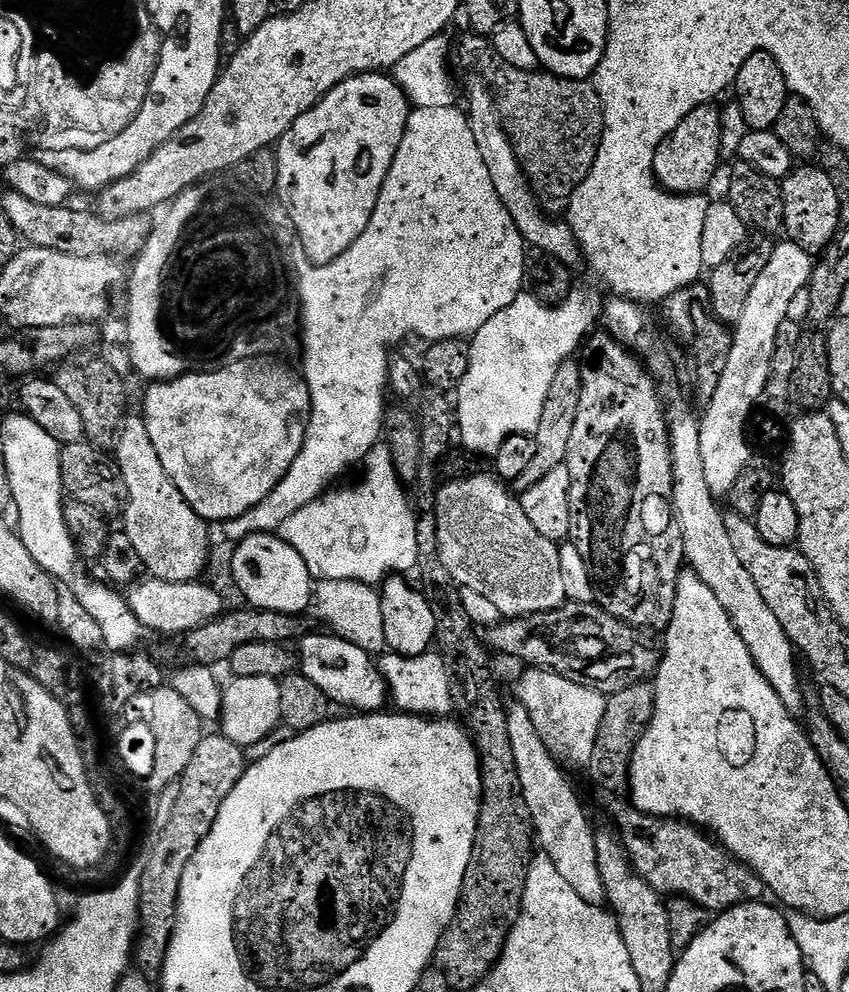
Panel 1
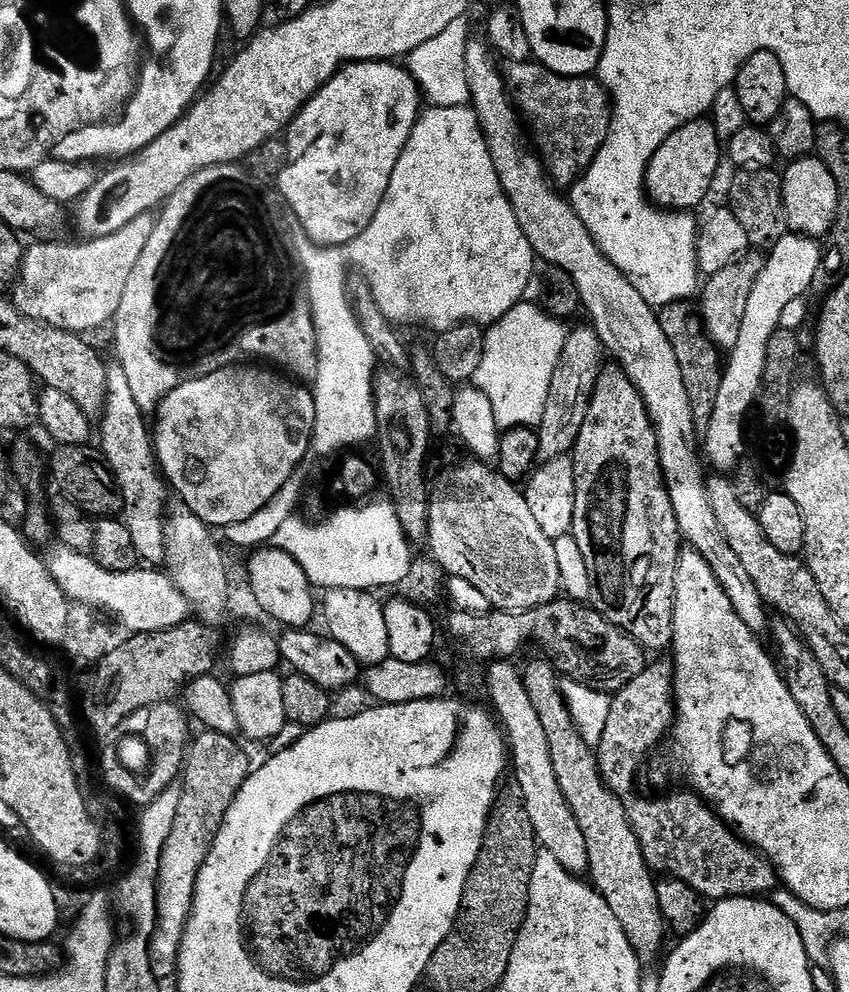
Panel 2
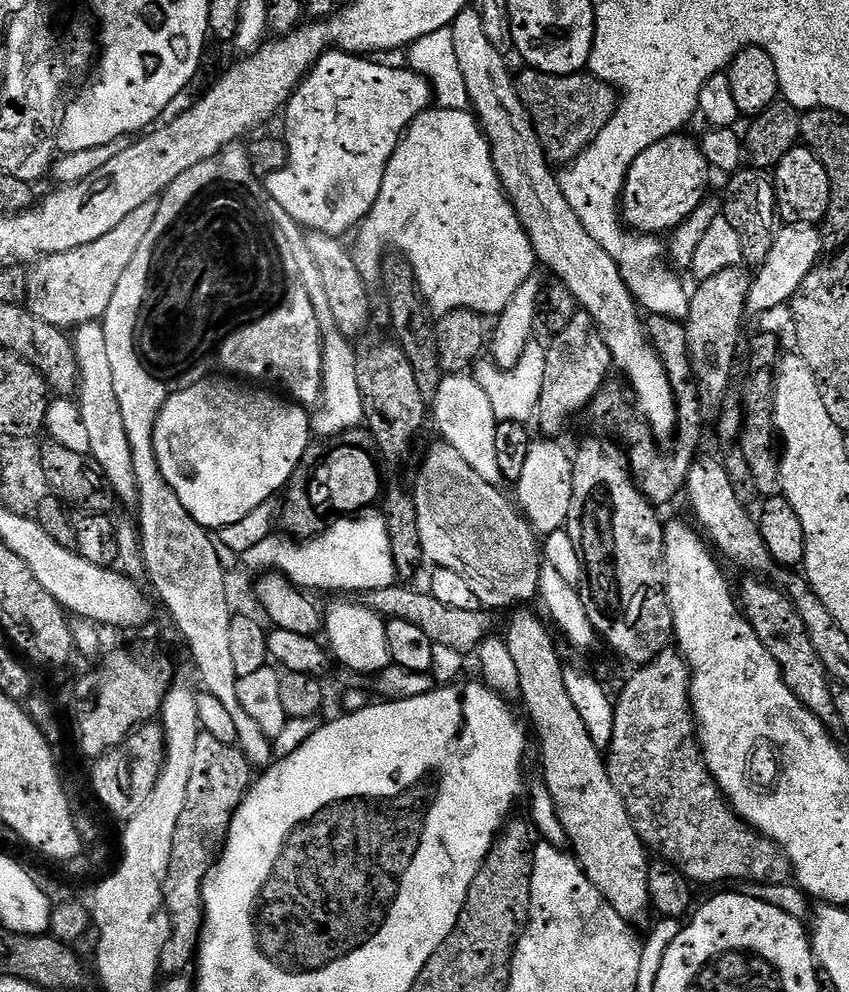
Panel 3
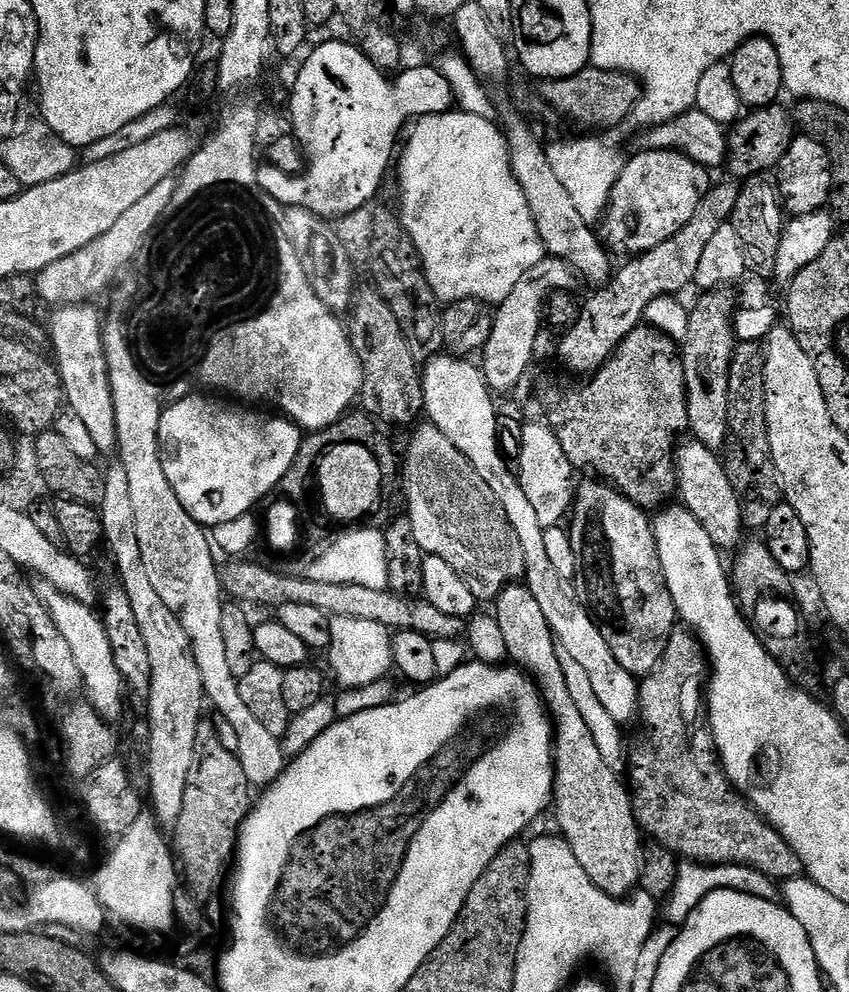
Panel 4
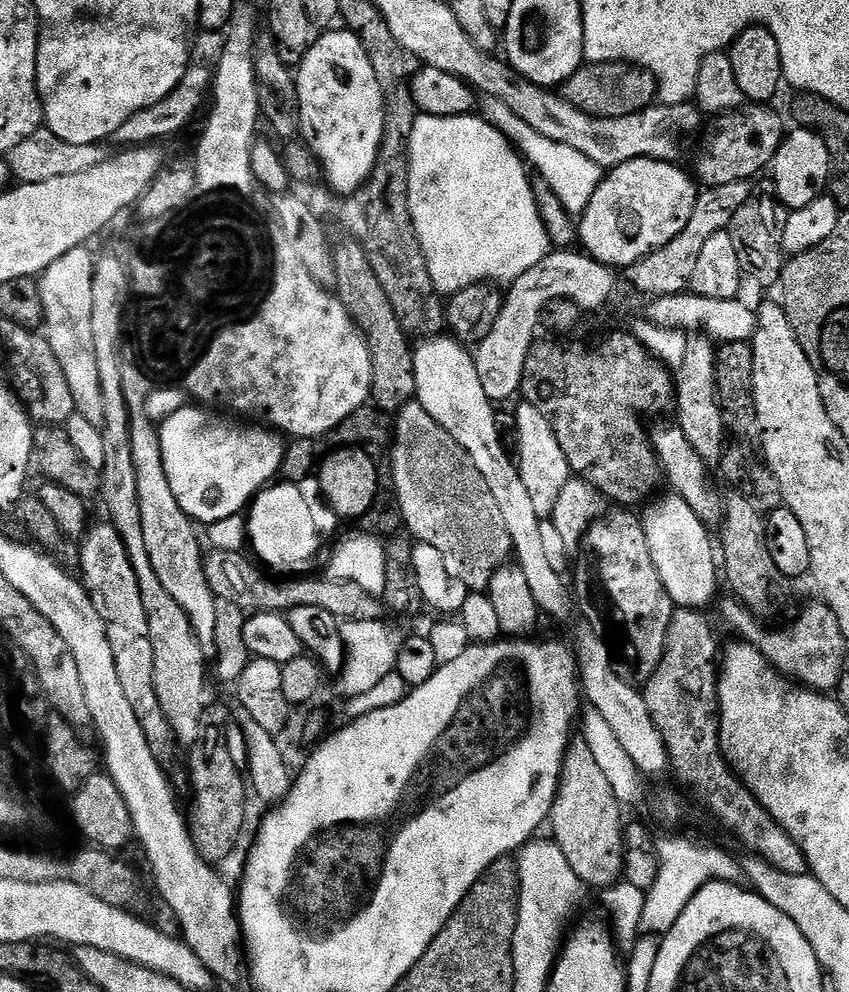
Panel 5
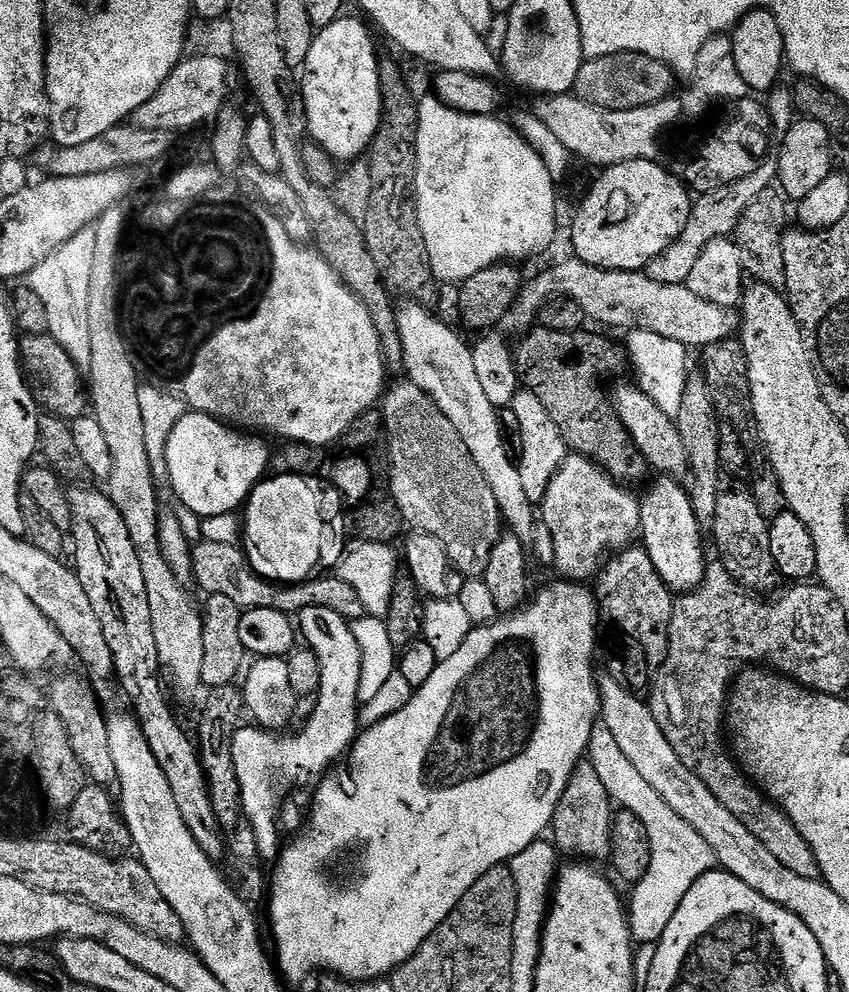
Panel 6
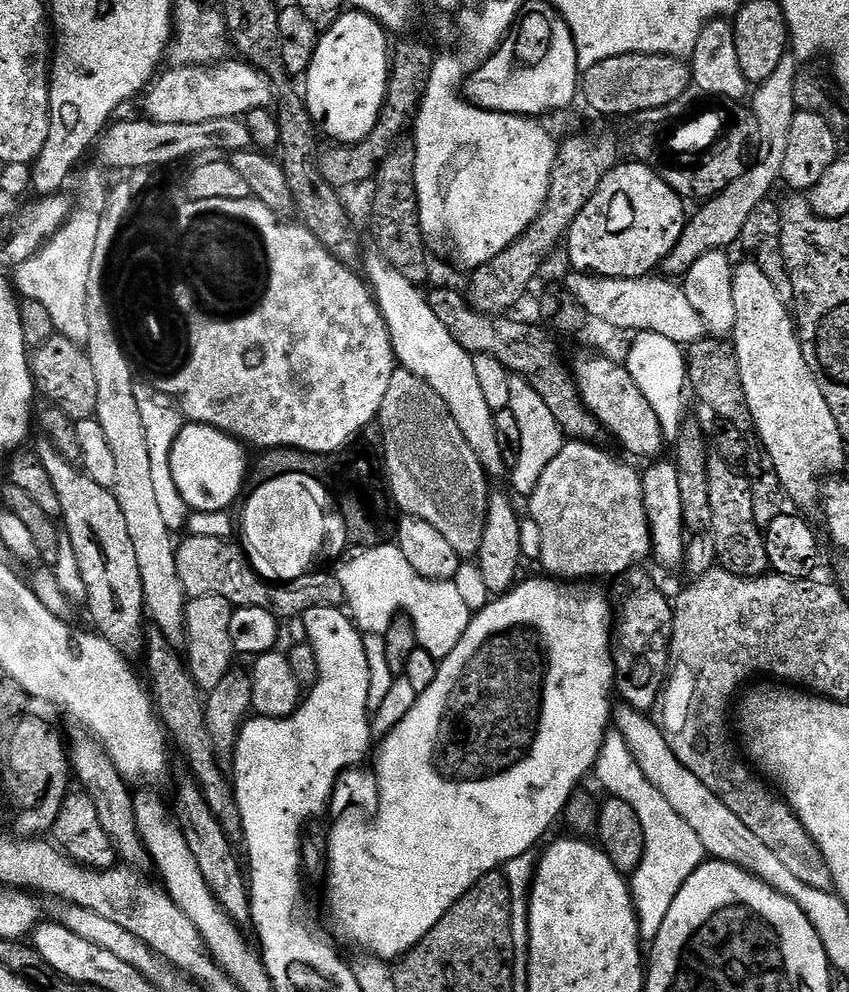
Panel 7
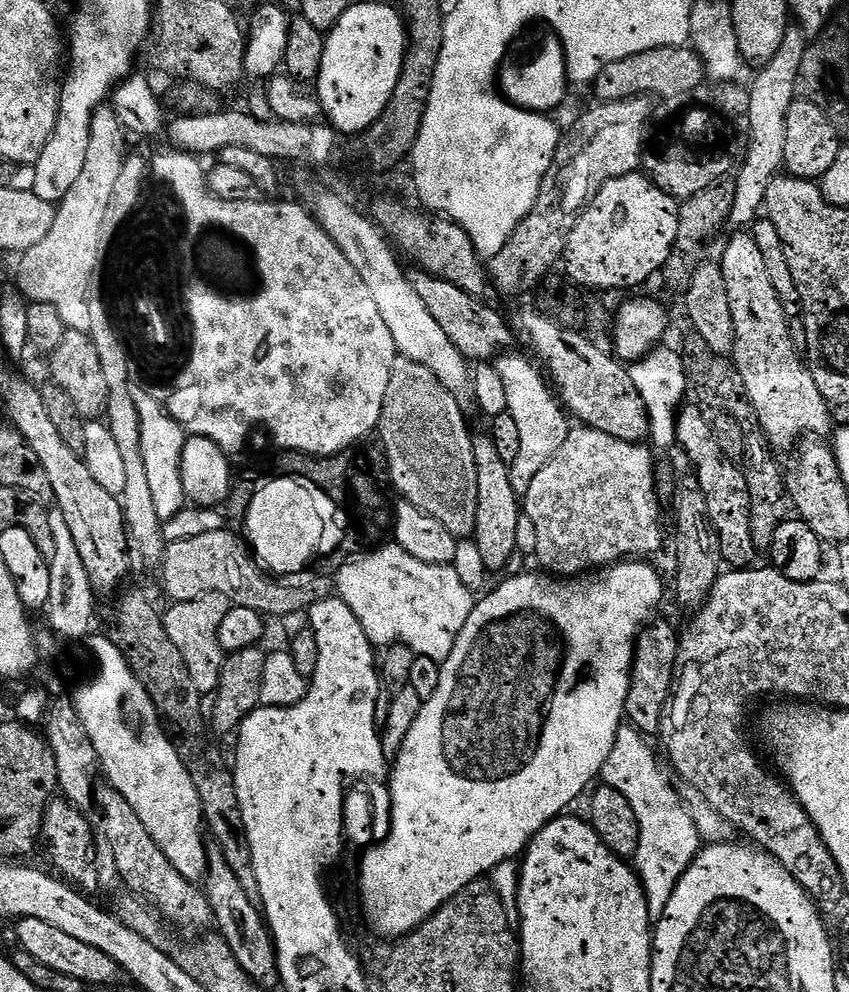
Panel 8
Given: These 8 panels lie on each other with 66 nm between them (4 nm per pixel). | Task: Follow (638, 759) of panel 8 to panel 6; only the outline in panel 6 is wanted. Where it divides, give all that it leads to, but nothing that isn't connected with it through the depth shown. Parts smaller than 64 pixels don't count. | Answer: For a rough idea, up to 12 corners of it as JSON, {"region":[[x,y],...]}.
{"region":[[597,726],[586,756],[608,797],[638,814],[650,866],[626,911],[655,945],[690,886],[717,867],[690,822],[666,806]]}

